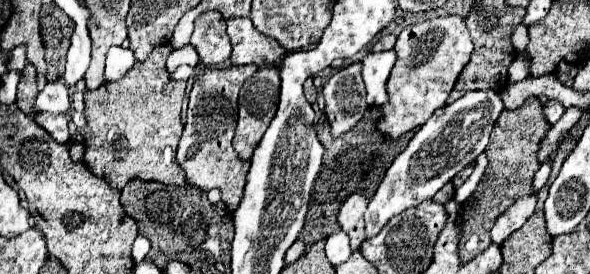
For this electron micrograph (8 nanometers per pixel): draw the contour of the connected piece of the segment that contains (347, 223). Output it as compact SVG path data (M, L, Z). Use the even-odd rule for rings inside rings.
M357 192L357 194L351 194L341 204L339 214L337 214L341 230L347 232L349 238L351 238L351 248L353 250L359 250L359 246L365 240L365 232L363 232L363 214L365 214L365 208L367 208L367 198L361 192Z

